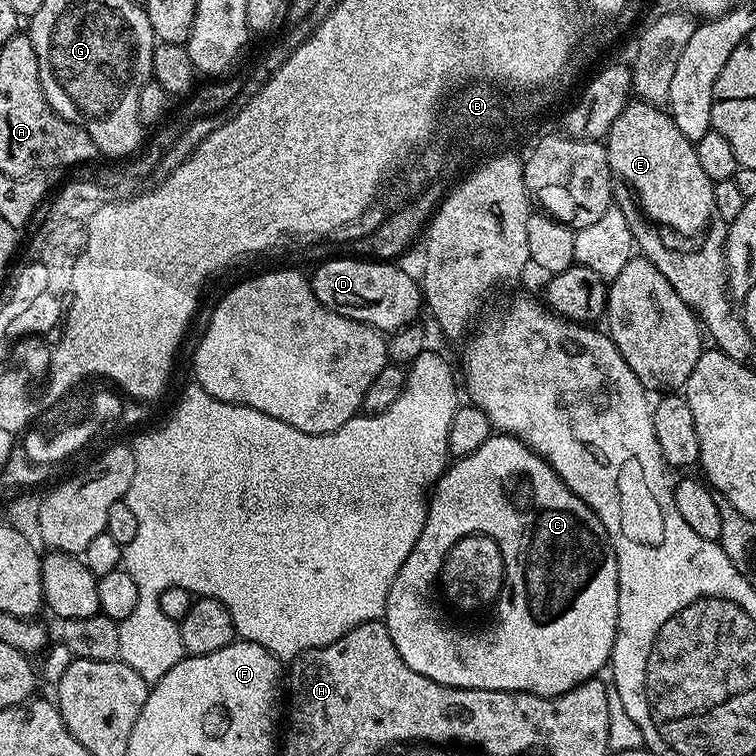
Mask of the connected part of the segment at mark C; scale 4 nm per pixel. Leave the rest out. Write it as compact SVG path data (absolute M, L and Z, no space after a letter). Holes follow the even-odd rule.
M492 434L478 450L474 450L469 456L453 459L445 468L440 479L436 481L435 488L430 493L428 501L428 513L426 522L422 526L422 534L418 534L418 542L414 542L414 550L406 554L406 562L402 562L402 570L398 570L398 578L394 578L394 586L390 586L388 601L384 607L382 617L390 630L390 638L394 638L394 646L398 654L402 654L402 662L410 666L410 670L418 670L418 674L426 674L439 684L454 686L455 688L481 688L482 690L494 690L495 692L529 692L535 696L561 696L574 686L591 680L601 675L600 671L609 667L612 658L612 647L616 641L616 623L618 622L618 566L616 555L612 552L612 544L608 541L606 530L602 522L562 482L562 478L552 467L547 464L538 453L530 450L517 436L507 434ZM486 535L498 544L504 559L505 574L504 586L494 604L496 609L496 621L489 628L481 632L463 632L460 628L451 628L448 624L440 621L440 612L432 601L432 587L437 587L442 570L443 560L447 552L463 536Z

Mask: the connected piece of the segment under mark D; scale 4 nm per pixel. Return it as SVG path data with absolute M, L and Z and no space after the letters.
M351 258L352 260L328 260L316 268L316 273L311 273L310 283L318 302L322 302L330 310L342 314L351 320L357 320L370 325L381 334L391 334L406 325L413 323L416 316L422 312L422 288L416 280L401 265L396 262L381 262L379 260L365 260Z

